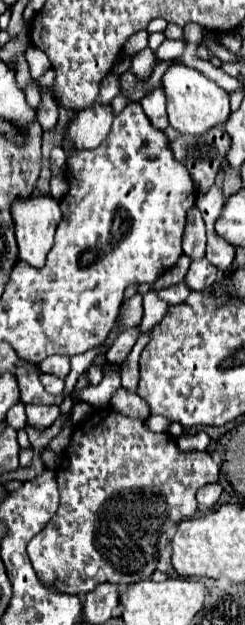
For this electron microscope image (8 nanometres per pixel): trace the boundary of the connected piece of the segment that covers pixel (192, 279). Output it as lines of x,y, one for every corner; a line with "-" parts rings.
200,258
200,260
192,260
184,282
192,290
202,292
202,290
210,290
212,288
212,284
216,282
216,276
218,276
218,270
212,264
208,264
206,258

